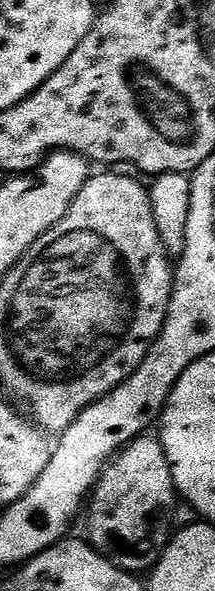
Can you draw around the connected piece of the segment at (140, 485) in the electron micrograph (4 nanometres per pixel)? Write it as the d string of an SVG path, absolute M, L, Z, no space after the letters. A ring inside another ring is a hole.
M155 435L137 436L131 444L121 448L100 473L86 508L87 539L97 552L124 571L147 573L156 567L160 553L170 539L168 511L175 504L178 504L178 493L164 447Z

